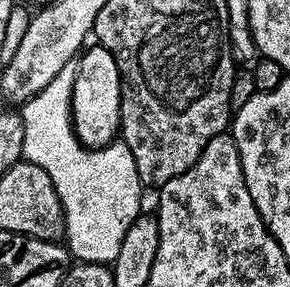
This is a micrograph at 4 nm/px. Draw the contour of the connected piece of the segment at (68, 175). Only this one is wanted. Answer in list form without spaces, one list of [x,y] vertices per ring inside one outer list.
[[[77,62],[66,63],[53,81],[46,83],[38,95],[23,102],[19,110],[24,124],[23,160],[34,163],[50,175],[50,183],[54,191],[58,191],[58,199],[64,212],[63,240],[66,248],[77,262],[86,265],[111,266],[118,259],[118,250],[122,247],[122,239],[126,239],[126,231],[141,216],[140,204],[144,201],[145,186],[140,184],[138,167],[134,167],[134,155],[130,155],[130,147],[126,147],[123,139],[117,139],[102,149],[88,149],[76,138],[72,126],[72,92],[74,91],[74,75]]]

